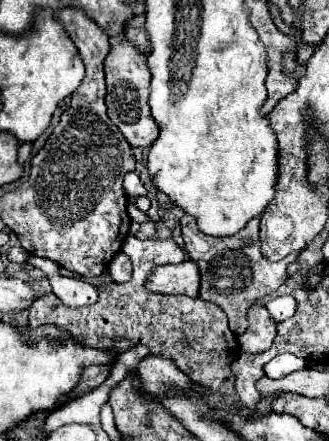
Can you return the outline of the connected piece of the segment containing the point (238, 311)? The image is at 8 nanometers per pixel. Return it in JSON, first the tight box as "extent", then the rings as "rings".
{"extent":[180,216,298,334],"rings":[[[182,216],[180,218],[180,228],[182,228],[182,238],[186,242],[186,252],[190,258],[198,264],[202,282],[200,282],[200,298],[214,302],[220,306],[230,322],[230,328],[234,334],[244,334],[248,328],[248,310],[254,306],[262,296],[268,296],[270,292],[278,290],[284,280],[286,280],[286,266],[292,264],[298,254],[290,254],[288,260],[280,262],[268,262],[262,252],[260,252],[260,236],[258,236],[258,218],[252,220],[244,230],[240,230],[236,236],[228,238],[208,238],[204,236],[196,220],[192,216]]]}

